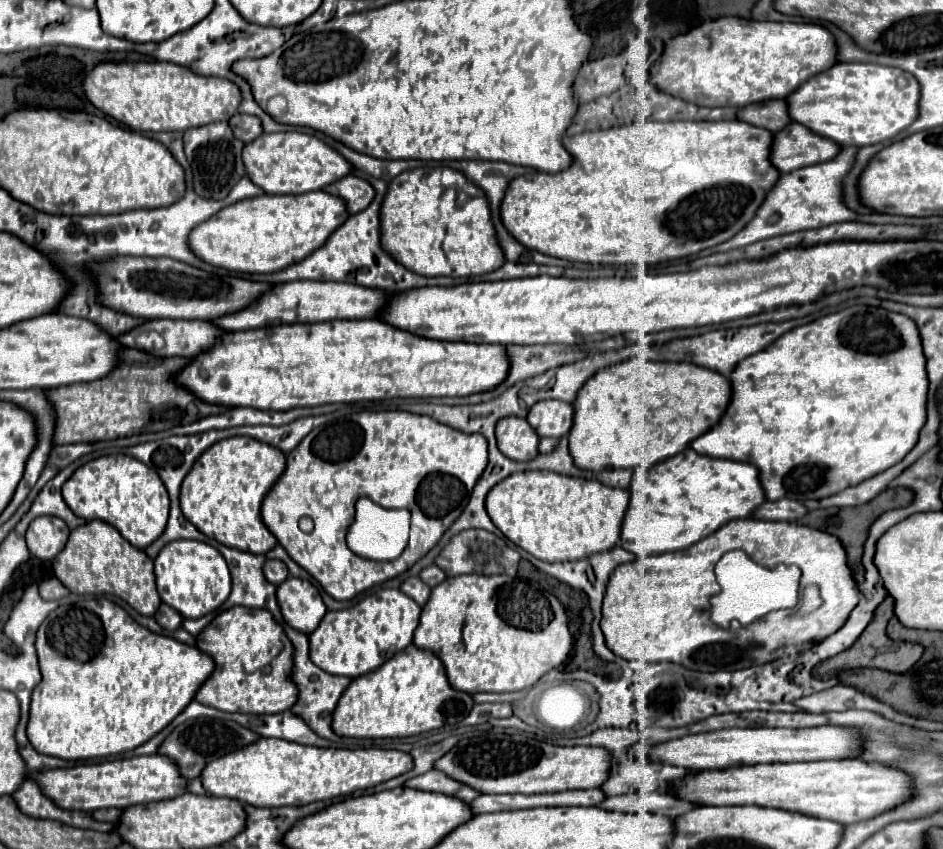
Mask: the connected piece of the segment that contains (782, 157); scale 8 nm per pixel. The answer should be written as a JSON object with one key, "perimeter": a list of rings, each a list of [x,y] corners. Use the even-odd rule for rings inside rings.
{"perimeter":[[[790,123],[774,135],[770,161],[780,173],[792,173],[792,169],[802,169],[804,165],[830,161],[836,153],[840,153],[840,145],[834,141],[812,133],[800,123]]]}

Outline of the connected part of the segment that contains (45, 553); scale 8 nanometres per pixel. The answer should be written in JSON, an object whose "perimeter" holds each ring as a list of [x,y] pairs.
{"perimeter":[[[36,517],[26,531],[26,543],[34,557],[42,561],[52,561],[64,549],[68,535],[70,529],[62,519]]]}

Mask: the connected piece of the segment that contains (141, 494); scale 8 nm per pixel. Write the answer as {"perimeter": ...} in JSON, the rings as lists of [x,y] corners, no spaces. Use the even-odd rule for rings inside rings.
{"perimeter":[[[106,455],[78,467],[64,483],[62,495],[74,515],[86,521],[100,519],[110,523],[124,539],[140,549],[146,549],[152,541],[156,541],[168,523],[170,497],[164,483],[156,477],[154,469],[128,455]]]}

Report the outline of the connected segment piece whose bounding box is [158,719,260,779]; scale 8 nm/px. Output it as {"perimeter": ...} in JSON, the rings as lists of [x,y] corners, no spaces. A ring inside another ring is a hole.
{"perimeter":[[[194,719],[194,721],[186,721],[182,725],[178,725],[168,737],[166,741],[160,745],[158,753],[160,755],[168,755],[172,757],[178,765],[180,765],[180,773],[188,779],[198,779],[200,773],[204,771],[204,767],[222,757],[228,755],[236,749],[242,749],[246,745],[252,745],[260,739],[258,733],[252,733],[252,729],[238,725],[236,721],[220,721],[220,719]]]}

